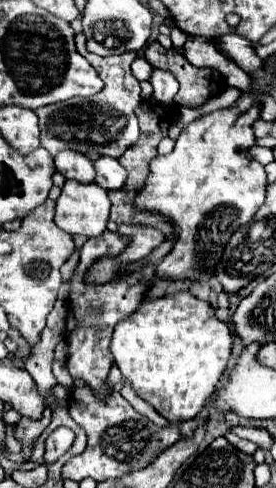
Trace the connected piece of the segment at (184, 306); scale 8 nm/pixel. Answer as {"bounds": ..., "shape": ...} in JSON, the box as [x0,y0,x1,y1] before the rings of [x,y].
{"bounds":[111,293,233,423],"shape":[[[175,293],[159,299],[147,299],[133,315],[119,321],[113,329],[111,353],[123,377],[131,383],[133,391],[167,421],[181,423],[193,419],[213,395],[221,375],[227,369],[231,357],[231,343],[233,333],[229,325],[215,317],[215,309],[207,301],[201,301],[191,293]]]}

